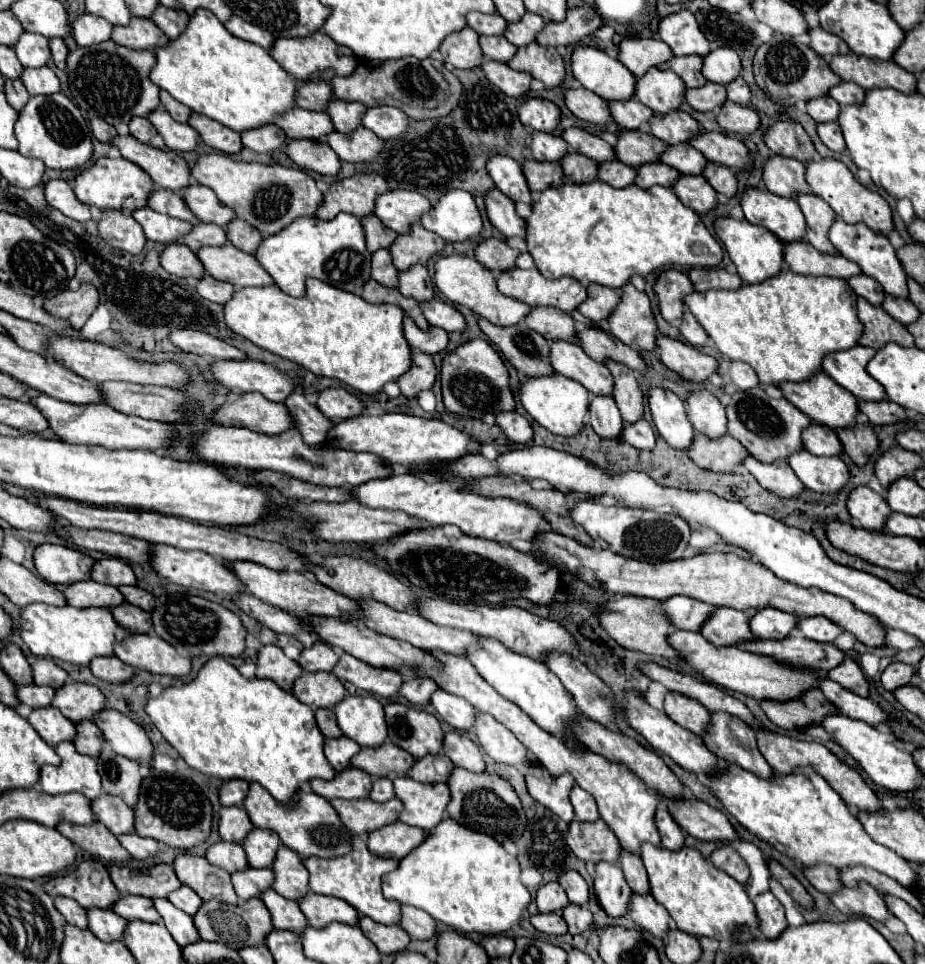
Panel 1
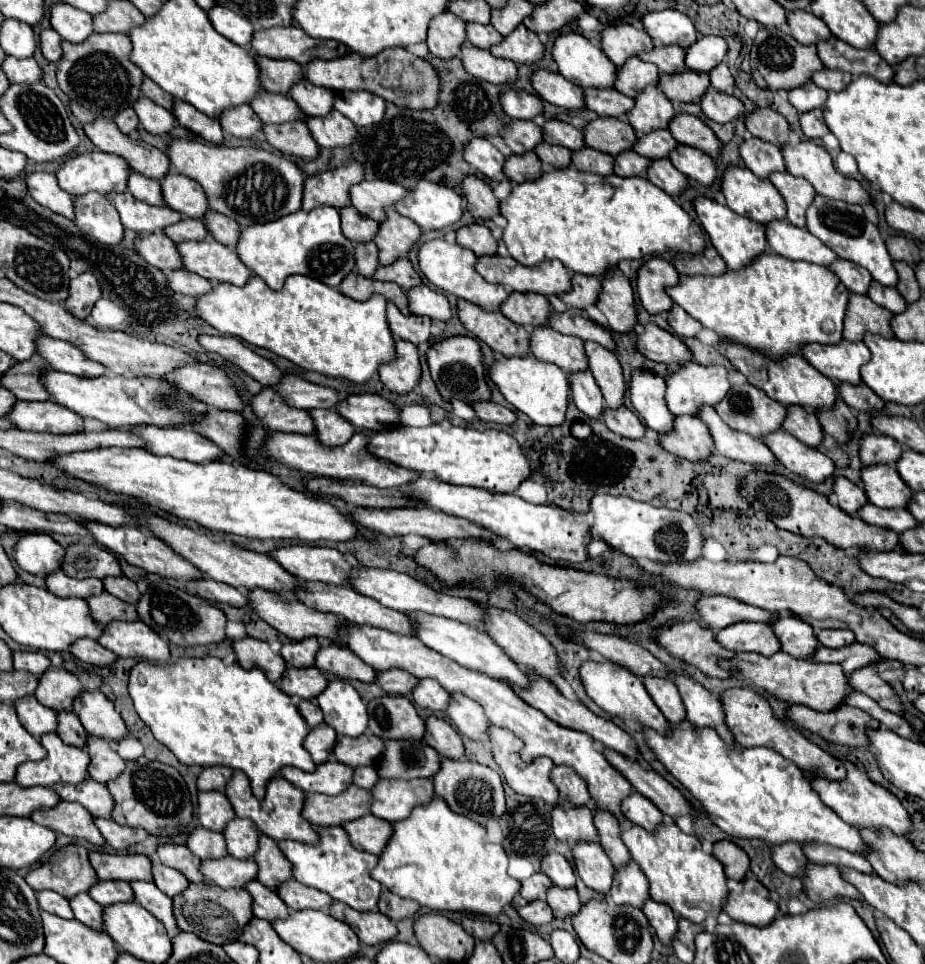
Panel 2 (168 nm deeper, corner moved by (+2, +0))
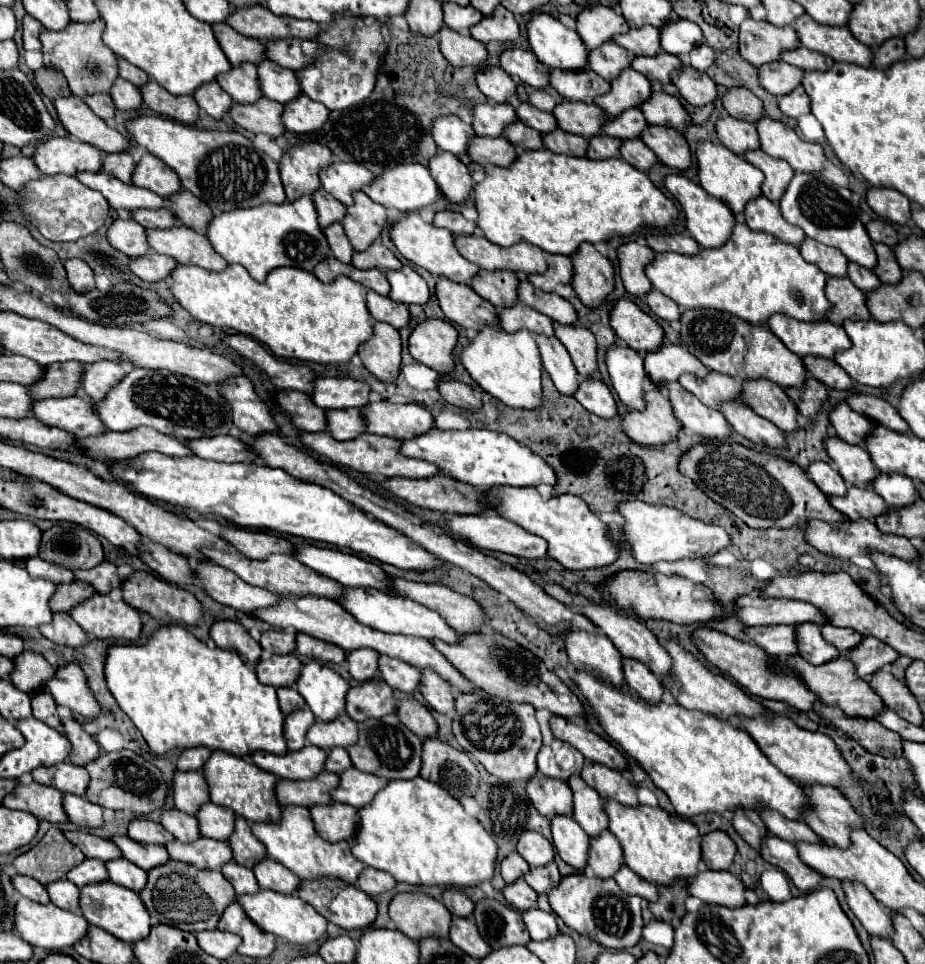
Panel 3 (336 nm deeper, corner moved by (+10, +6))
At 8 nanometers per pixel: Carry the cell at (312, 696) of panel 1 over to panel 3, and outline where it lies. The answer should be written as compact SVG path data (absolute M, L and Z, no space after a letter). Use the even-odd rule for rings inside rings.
M271 655L255 667L261 683L273 687L293 687L301 673L301 661L295 655Z

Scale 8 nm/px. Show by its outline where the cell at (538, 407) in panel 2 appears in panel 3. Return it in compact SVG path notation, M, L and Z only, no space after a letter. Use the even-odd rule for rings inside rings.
M481 329L475 333L477 337L471 341L469 347L461 353L461 363L469 371L469 375L495 399L503 401L513 409L537 409L543 401L543 387L541 387L541 355L537 343L529 331L519 333L505 333L503 329Z

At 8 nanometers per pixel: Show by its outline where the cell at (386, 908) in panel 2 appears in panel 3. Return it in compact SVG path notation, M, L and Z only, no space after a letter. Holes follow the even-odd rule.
M365 869L357 881L359 889L365 891L367 895L375 897L375 895L381 895L385 891L391 891L395 889L397 881L393 881L393 877L389 877L389 873L377 873L377 869Z

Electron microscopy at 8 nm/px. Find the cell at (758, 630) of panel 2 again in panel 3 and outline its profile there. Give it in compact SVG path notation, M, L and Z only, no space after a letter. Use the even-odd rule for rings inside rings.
M767 625L767 627L747 627L745 635L751 643L761 647L771 657L797 653L795 627L793 625Z

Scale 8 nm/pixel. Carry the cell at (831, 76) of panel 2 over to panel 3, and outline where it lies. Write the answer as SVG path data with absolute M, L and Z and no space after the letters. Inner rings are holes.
M799 43L799 49L783 53L781 59L783 59L785 63L789 63L789 65L795 65L795 67L803 69L803 71L827 71L827 69L833 67L833 63L835 63L831 57L821 55L821 53L817 53L817 51L809 51L809 49L805 49L801 43Z

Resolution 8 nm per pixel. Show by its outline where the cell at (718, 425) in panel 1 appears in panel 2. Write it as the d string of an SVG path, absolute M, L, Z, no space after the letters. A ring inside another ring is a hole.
M689 361L689 363L683 363L681 367L673 369L667 377L665 377L665 383L667 383L667 391L665 391L665 403L667 403L667 409L673 413L673 415L695 415L697 413L697 407L701 403L709 403L709 405L715 405L719 403L725 393L731 389L731 383L727 381L727 369L723 365L699 365L695 361Z

